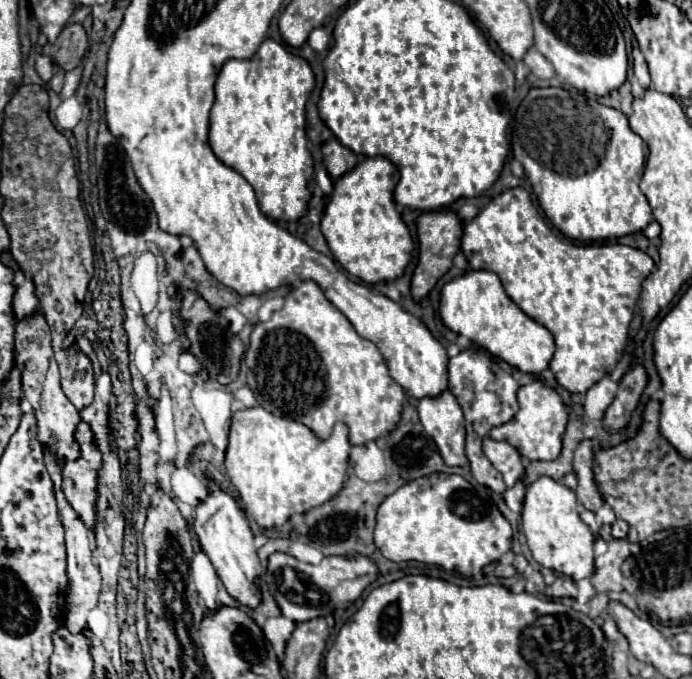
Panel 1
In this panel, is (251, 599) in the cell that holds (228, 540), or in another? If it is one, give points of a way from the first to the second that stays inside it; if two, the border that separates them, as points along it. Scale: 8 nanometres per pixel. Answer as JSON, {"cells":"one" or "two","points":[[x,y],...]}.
{"cells":"one","points":[[235,570]]}

